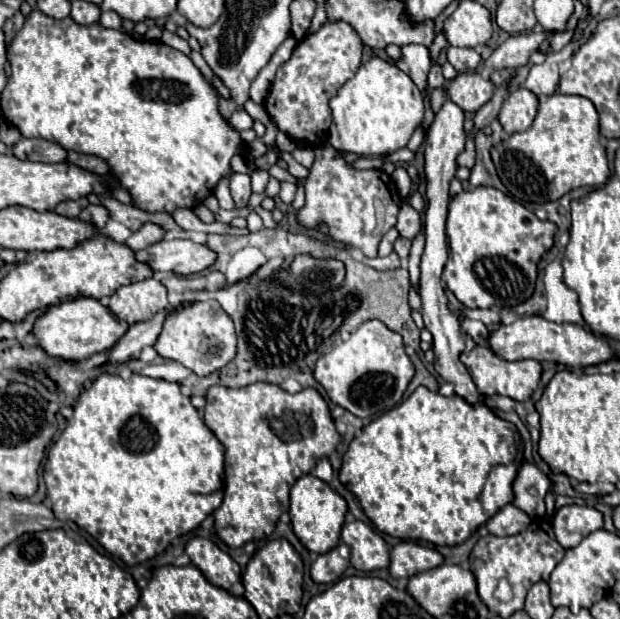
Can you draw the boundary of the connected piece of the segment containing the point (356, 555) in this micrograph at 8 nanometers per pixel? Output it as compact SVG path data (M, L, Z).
M363 521L345 523L341 541L351 549L351 565L359 571L389 567L389 545Z

